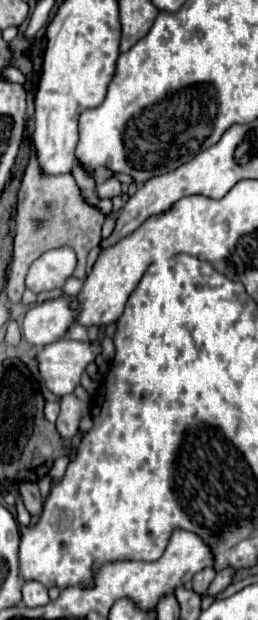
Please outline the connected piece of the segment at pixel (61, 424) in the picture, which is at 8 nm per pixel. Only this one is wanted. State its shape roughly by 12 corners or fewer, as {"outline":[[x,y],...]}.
{"outline":[[74,394],[60,398],[56,428],[62,438],[78,432],[88,404]]}

